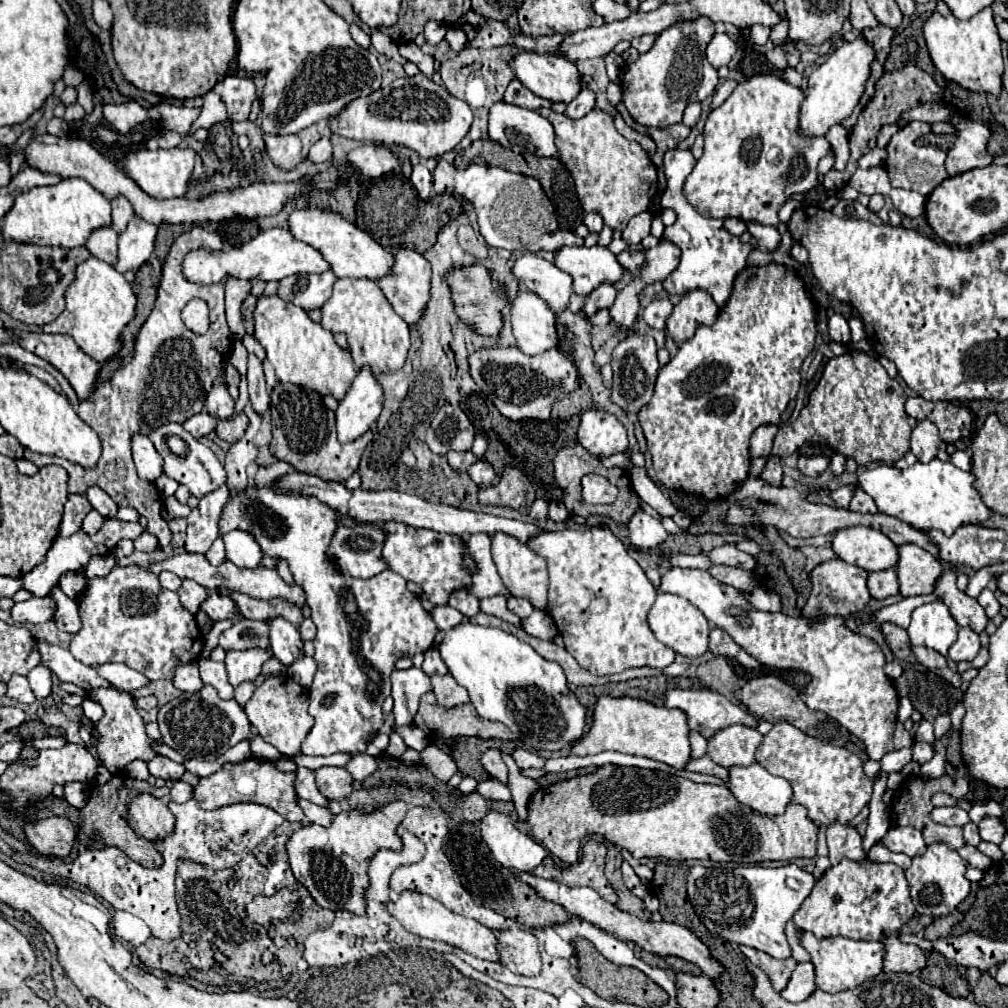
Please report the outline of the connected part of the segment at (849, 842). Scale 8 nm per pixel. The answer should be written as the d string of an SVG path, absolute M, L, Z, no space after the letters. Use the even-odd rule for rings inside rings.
M835 823L827 829L827 845L829 845L829 859L831 865L837 865L841 859L851 861L865 861L867 853L861 845L861 835L851 825Z

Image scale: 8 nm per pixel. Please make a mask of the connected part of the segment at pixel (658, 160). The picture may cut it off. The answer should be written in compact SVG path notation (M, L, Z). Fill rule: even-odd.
M623 101L619 103L617 111L621 113L621 117L625 119L625 123L627 123L631 129L649 135L649 137L655 141L655 145L657 145L657 151L655 151L655 155L653 155L655 167L661 167L661 163L663 163L663 153L665 153L667 149L675 149L677 143L683 141L683 139L689 135L689 127L685 127L683 123L675 123L675 125L671 125L671 127L667 127L667 129L653 129L653 127L645 127L645 125L635 123L633 117L629 115L629 111L625 109Z

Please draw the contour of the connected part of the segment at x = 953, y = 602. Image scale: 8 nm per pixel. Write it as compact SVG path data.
M945 571L937 583L935 593L943 597L943 603L949 607L951 615L961 627L971 627L975 633L983 633L989 621L983 607L979 605L977 599L959 591L955 579L957 579L955 571Z

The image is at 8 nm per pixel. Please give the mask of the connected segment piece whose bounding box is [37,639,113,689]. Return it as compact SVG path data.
M37 639L37 647L39 647L39 653L43 655L43 665L49 667L63 683L73 683L83 689L113 687L93 667L87 667L81 661L77 661L67 649L61 649L57 645L49 645L39 639Z

